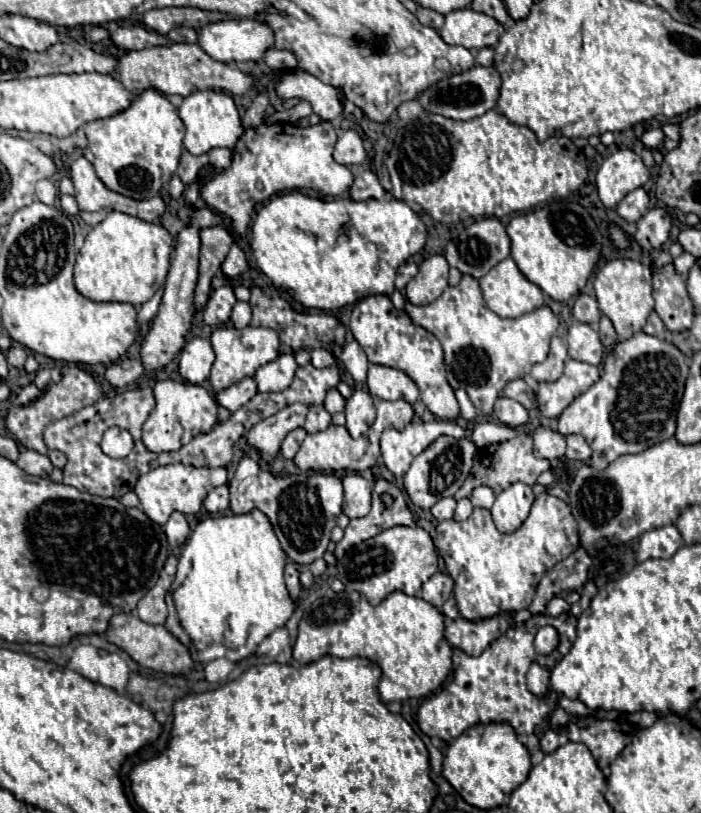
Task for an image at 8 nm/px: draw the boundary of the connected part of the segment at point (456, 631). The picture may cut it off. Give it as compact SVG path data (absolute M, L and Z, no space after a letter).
M501 614L489 620L471 622L465 618L451 620L445 626L445 640L451 648L463 650L469 656L479 656L491 646L493 640L503 636L509 628L509 614Z

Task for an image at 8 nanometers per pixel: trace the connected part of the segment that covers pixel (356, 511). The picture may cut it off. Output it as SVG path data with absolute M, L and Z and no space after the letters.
M347 474L343 478L343 488L343 514L347 514L351 520L367 516L371 508L371 484L361 474Z

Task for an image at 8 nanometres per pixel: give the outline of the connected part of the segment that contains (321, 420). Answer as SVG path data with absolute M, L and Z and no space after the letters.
M309 406L309 414L307 414L307 422L305 422L305 430L307 434L315 434L325 430L331 424L331 414L323 408L323 406Z

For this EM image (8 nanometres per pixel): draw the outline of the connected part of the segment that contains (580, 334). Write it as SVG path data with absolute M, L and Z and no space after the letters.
M575 322L569 328L567 344L569 344L569 356L573 360L581 360L597 366L603 358L603 346L601 346L599 334L589 324Z

